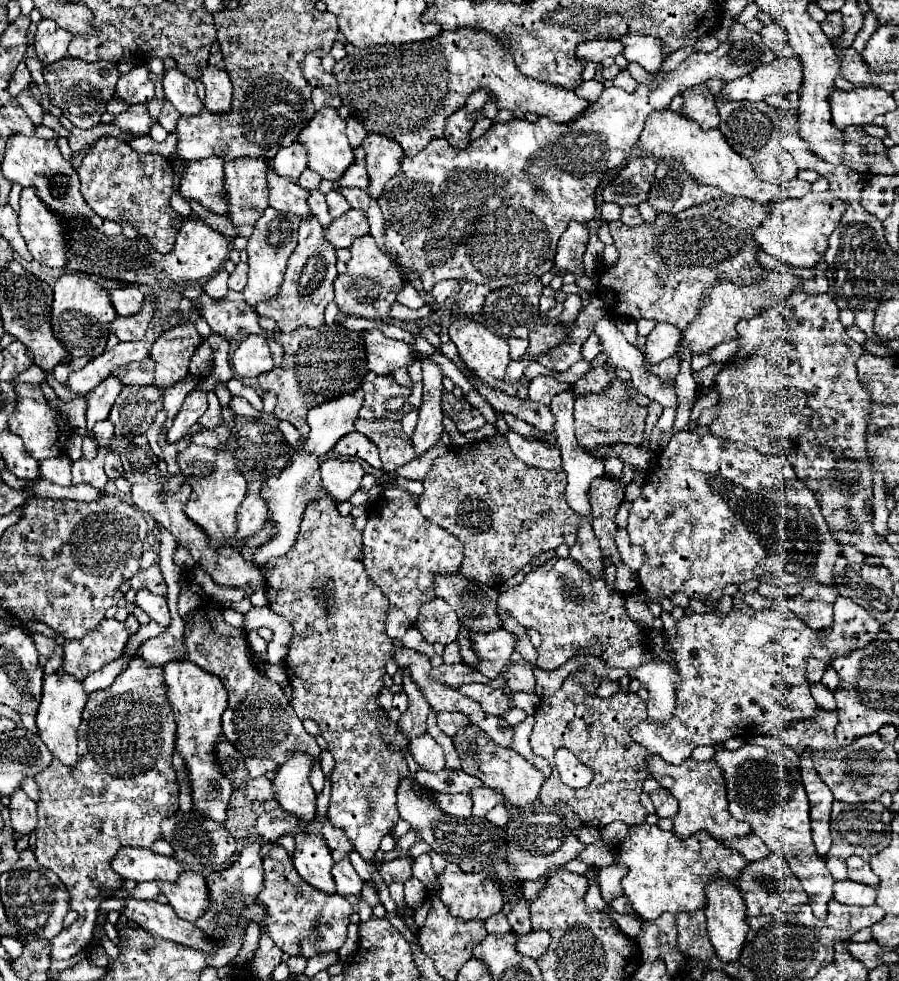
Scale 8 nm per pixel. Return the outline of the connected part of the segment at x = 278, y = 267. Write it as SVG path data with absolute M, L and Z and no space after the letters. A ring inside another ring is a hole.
M267 208L263 212L263 216L255 222L253 226L253 234L249 236L247 242L247 254L249 254L249 282L243 290L245 294L245 302L249 306L257 306L259 302L267 300L267 298L275 298L281 282L283 282L283 274L285 274L285 266L287 266L287 258L293 254L295 246L297 246L297 230L299 230L299 222L301 218L297 218L295 214L281 214L273 208Z

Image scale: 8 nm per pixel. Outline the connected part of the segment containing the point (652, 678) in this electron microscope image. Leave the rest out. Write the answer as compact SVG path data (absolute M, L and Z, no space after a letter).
M649 662L629 670L629 674L647 684L647 720L665 726L675 710L675 684L679 680L679 672L673 670L667 662Z

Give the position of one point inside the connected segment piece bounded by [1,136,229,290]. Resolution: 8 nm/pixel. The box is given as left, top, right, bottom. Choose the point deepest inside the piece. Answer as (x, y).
(95, 246)

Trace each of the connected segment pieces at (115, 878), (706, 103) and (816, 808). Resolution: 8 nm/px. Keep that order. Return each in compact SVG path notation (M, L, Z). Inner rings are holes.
M135 656L127 668L115 678L115 682L103 690L97 690L89 696L87 704L85 704L85 710L83 710L83 720L81 720L81 726L79 726L79 764L75 768L69 768L69 766L63 766L61 762L53 760L41 774L35 776L35 784L39 788L39 802L37 802L37 810L39 810L39 824L37 824L37 848L35 848L35 858L41 866L53 870L59 880L67 886L69 890L69 896L71 896L71 910L75 910L79 914L79 918L75 920L75 924L67 930L63 930L57 938L53 938L53 948L51 948L51 960L69 960L73 958L75 954L81 952L83 946L87 946L93 938L93 926L97 922L97 910L99 910L99 904L102 901L102 894L99 888L109 888L113 891L123 888L123 878L111 868L111 860L117 856L117 852L121 848L126 846L130 847L142 847L150 848L151 844L155 840L161 840L161 822L169 816L173 816L173 812L179 810L179 802L177 802L177 796L179 796L179 784L177 784L177 776L175 776L175 770L173 770L173 764L171 764L171 756L173 756L173 750L175 750L175 718L173 718L173 708L171 708L171 702L167 700L167 694L165 694L165 680L163 680L163 668L161 666L149 666L149 662L145 662L141 656Z
M699 84L695 88L683 90L683 106L681 106L681 114L685 114L687 118L699 122L701 128L711 130L719 126L719 114L717 114L717 106L713 100L713 94L709 92L709 88L705 84Z
M805 750L801 754L801 776L803 776L803 786L807 790L813 818L815 820L827 820L829 818L829 812L831 812L833 794L827 790L827 786L821 782L819 774L813 768L811 750Z

